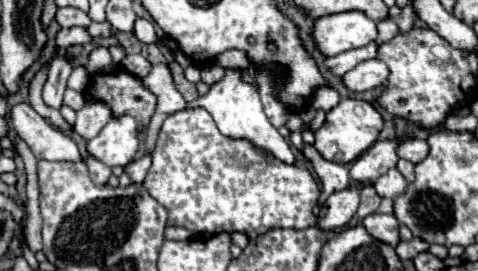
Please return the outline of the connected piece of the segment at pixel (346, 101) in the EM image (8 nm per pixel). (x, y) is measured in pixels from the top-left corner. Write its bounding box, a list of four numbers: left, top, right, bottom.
[315,98,383,164]

